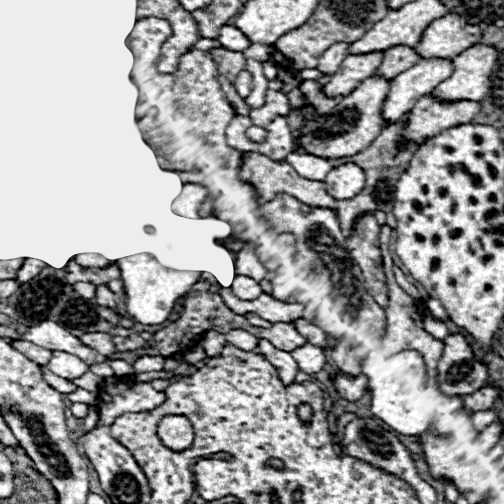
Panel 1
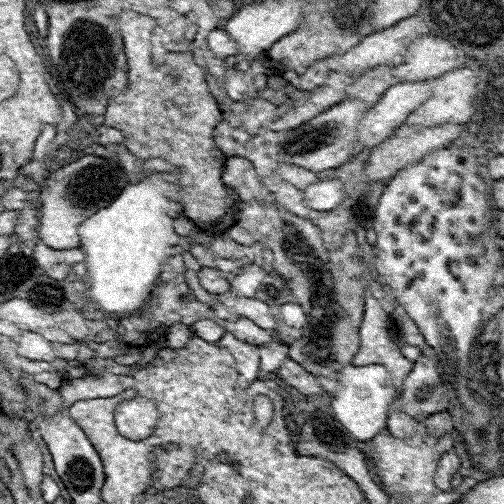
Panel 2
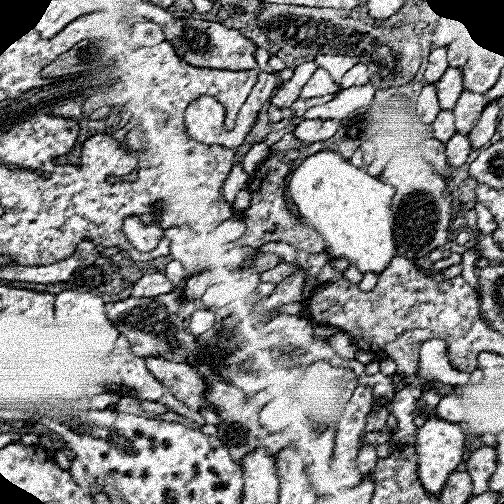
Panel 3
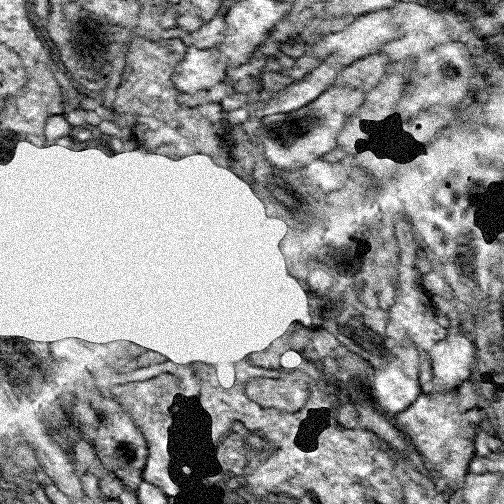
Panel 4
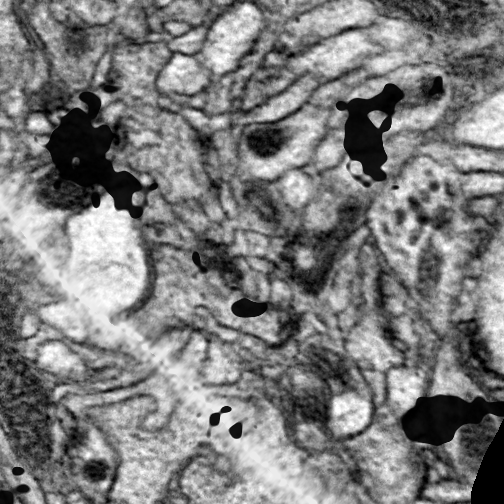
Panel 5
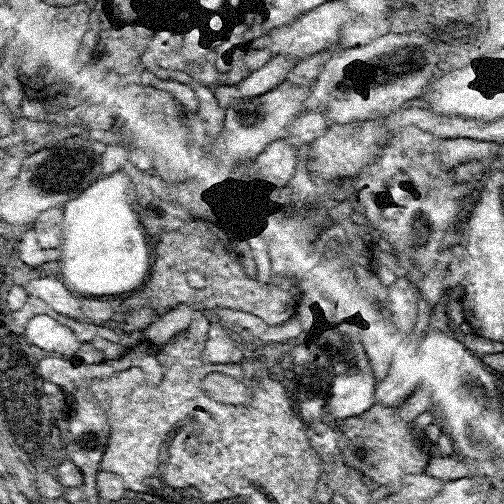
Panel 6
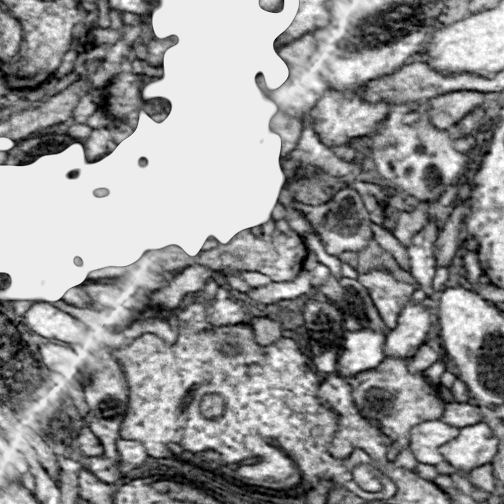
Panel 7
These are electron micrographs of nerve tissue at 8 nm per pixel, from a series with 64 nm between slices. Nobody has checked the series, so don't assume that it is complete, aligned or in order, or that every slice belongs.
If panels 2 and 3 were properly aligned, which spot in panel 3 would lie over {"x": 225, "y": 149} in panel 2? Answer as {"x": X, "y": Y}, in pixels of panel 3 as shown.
{"x": 364, "y": 353}

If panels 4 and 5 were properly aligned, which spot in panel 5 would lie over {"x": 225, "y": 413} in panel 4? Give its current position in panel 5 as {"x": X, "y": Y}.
{"x": 195, "y": 436}

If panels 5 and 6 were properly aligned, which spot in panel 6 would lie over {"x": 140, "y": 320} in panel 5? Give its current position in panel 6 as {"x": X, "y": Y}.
{"x": 143, "y": 300}

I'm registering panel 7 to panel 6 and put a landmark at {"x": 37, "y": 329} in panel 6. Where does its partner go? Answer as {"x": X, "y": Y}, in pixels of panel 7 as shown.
{"x": 35, "y": 316}

